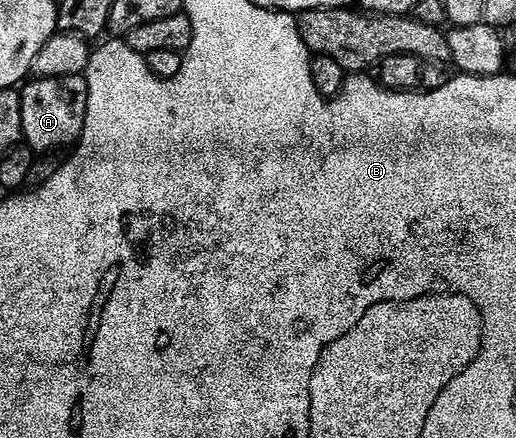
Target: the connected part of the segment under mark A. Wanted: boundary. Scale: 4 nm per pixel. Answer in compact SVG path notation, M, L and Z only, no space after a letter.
M82 75L40 76L24 83L21 88L21 122L26 147L36 154L55 154L60 151L58 148L70 149L78 144L85 126L88 102L87 81Z

